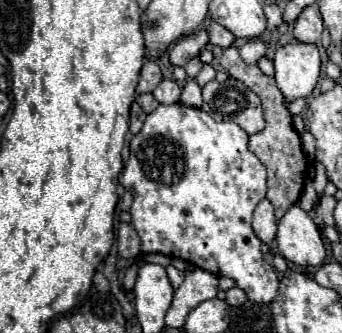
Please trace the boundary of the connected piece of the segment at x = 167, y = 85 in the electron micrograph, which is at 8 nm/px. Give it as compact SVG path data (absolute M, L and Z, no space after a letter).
M164 78L164 80L156 86L156 90L154 90L152 94L154 94L154 98L156 98L160 104L174 104L174 102L180 100L182 88L178 86L178 82Z

